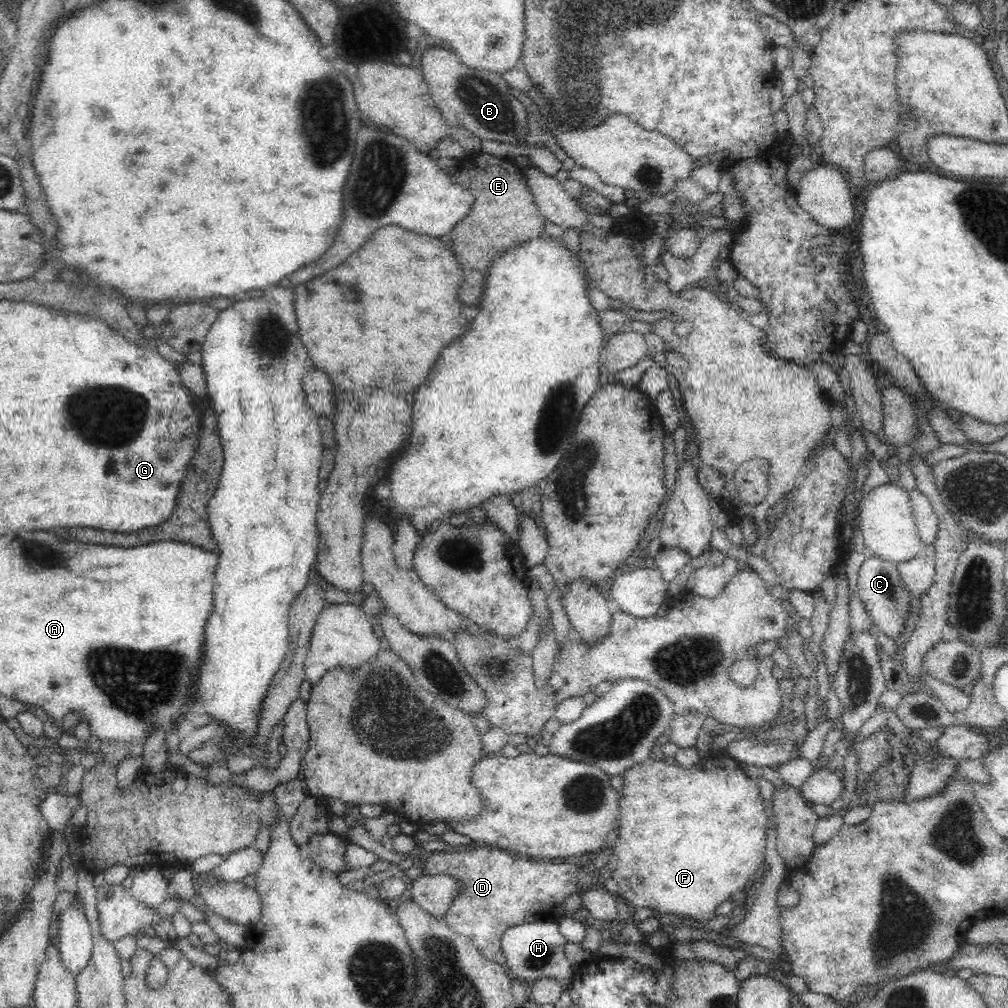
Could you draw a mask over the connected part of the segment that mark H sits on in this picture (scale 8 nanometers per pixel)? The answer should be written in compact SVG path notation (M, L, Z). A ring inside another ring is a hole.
M552 921L519 924L510 927L501 936L504 965L514 972L522 984L530 985L539 979L556 979L565 990L571 985L574 972L564 953L566 944L567 940L559 931L559 923Z

